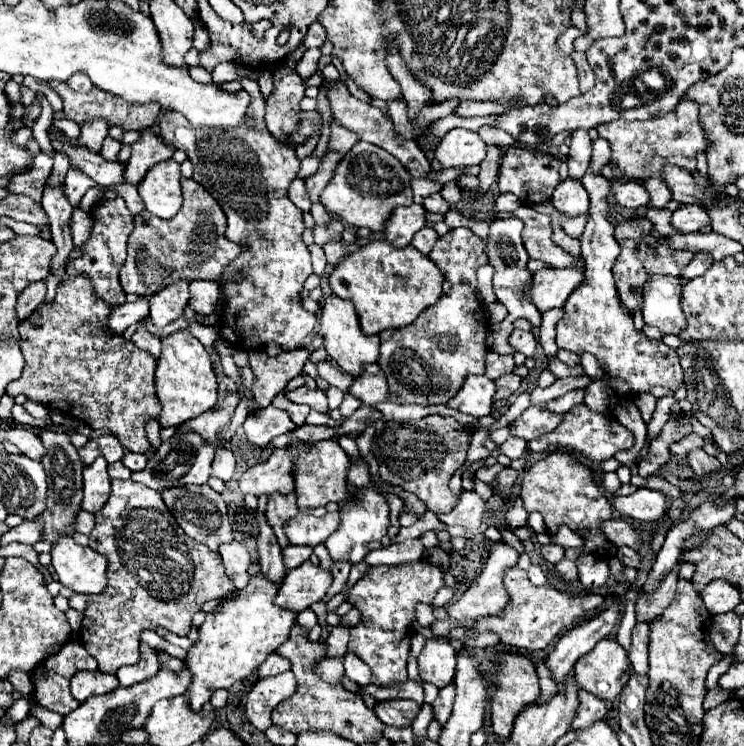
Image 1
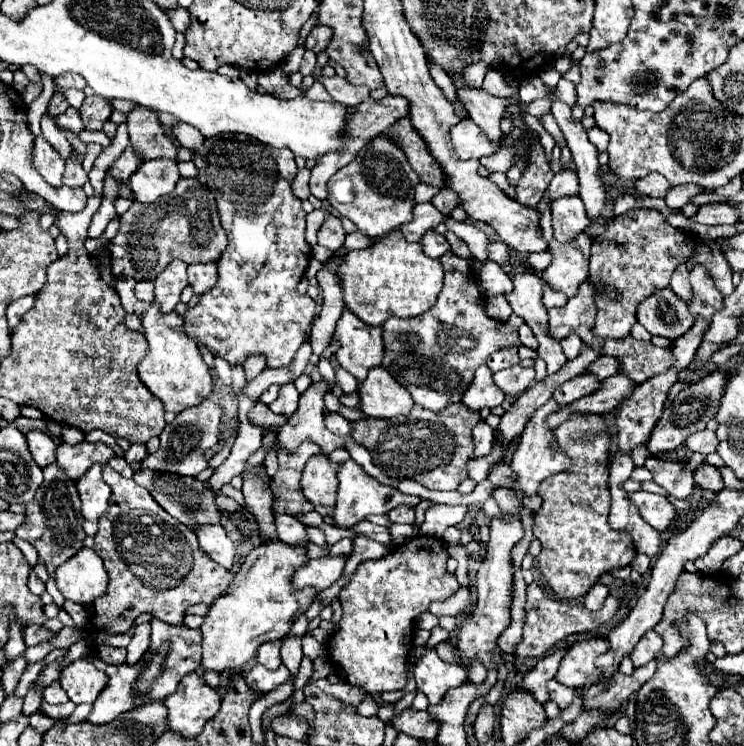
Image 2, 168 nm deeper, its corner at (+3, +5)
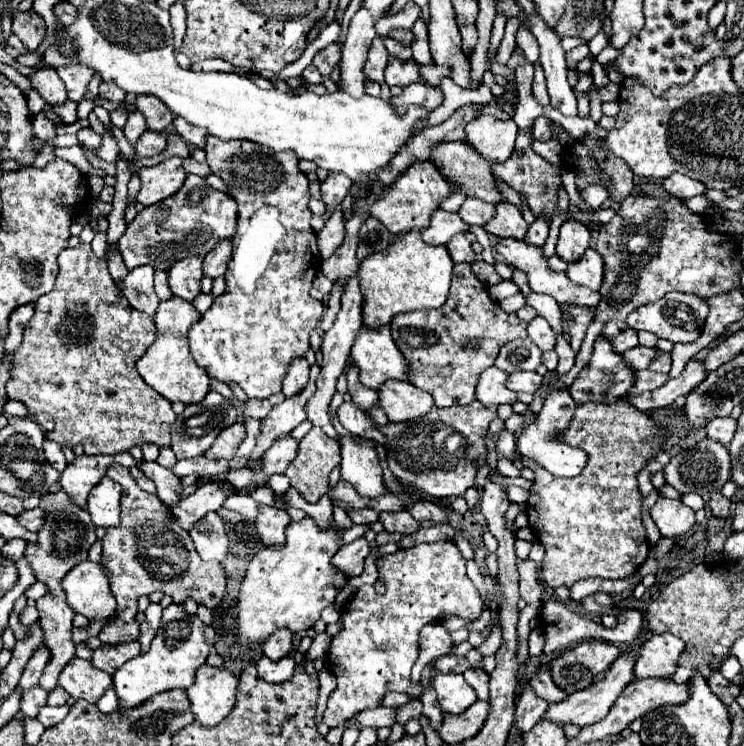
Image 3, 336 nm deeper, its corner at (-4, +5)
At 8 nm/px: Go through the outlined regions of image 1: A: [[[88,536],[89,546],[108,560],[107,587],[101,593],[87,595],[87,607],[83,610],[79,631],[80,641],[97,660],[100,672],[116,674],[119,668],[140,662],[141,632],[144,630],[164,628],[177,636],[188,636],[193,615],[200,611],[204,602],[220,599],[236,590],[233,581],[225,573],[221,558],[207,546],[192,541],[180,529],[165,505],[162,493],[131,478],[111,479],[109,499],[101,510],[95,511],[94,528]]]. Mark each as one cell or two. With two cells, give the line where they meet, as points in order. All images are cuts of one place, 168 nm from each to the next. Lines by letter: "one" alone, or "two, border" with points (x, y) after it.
A: one

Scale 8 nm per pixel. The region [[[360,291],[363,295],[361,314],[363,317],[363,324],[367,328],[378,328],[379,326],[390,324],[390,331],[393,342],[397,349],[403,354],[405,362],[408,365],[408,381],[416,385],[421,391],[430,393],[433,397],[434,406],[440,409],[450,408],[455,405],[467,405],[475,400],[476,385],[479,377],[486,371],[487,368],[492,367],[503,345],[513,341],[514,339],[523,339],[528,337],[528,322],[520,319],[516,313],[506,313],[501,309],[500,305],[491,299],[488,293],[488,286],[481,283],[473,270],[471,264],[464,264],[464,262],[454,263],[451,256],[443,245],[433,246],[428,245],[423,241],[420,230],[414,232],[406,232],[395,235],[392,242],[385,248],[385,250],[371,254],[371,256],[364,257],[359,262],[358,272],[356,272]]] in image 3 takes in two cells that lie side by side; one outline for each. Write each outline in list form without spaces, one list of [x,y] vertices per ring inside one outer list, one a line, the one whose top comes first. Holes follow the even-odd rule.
[[[420,230],[395,235],[385,250],[364,257],[359,262],[356,277],[358,277],[360,291],[363,295],[361,308],[363,324],[367,328],[375,329],[390,324],[393,317],[399,313],[415,312],[422,309],[436,311],[447,299],[452,272],[454,272],[454,262],[451,260],[447,248],[443,245],[428,245],[423,241]]]
[[[454,263],[445,303],[434,310],[399,313],[390,321],[393,342],[408,365],[408,381],[430,393],[440,409],[467,405],[475,400],[479,377],[492,367],[503,345],[528,337],[528,322],[516,313],[506,313],[491,299],[471,264]]]

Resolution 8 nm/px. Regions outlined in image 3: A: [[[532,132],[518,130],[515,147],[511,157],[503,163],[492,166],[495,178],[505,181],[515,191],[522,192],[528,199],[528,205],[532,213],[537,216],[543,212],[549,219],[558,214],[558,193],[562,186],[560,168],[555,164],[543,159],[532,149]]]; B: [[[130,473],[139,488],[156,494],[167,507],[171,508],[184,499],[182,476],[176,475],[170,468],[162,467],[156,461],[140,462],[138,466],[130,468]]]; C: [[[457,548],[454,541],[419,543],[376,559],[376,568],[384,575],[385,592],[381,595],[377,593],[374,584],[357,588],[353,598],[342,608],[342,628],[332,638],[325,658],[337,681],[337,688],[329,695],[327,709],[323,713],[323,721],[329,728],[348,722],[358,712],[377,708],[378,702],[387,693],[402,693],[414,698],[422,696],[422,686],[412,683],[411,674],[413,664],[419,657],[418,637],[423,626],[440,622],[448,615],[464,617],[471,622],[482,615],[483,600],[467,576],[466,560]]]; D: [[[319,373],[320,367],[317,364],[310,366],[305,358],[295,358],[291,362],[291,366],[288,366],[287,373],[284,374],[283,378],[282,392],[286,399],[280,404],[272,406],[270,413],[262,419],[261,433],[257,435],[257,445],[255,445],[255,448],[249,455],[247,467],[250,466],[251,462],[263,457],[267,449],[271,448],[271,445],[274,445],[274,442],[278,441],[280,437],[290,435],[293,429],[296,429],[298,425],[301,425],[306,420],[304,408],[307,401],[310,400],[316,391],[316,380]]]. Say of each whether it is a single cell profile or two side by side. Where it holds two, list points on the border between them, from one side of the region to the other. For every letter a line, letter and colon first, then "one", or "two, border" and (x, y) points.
A: one
B: two, border (139, 465), (140, 470), (154, 485), (156, 493)
C: one
D: two, border (310, 366), (305, 386), (298, 393), (286, 398)

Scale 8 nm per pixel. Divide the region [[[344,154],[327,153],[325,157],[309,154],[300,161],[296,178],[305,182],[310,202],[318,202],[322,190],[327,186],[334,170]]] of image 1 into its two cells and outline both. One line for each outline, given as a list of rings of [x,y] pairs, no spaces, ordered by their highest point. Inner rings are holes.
[[[309,154],[306,158],[300,161],[299,171],[297,171],[296,178],[303,181],[311,177],[312,174],[318,173],[318,170],[322,167],[325,160],[323,156],[315,156],[315,154]]]
[[[327,153],[318,173],[312,174],[311,177],[304,181],[310,202],[316,203],[319,201],[322,190],[331,180],[332,174],[334,174],[334,170],[343,156],[344,154],[340,153]]]

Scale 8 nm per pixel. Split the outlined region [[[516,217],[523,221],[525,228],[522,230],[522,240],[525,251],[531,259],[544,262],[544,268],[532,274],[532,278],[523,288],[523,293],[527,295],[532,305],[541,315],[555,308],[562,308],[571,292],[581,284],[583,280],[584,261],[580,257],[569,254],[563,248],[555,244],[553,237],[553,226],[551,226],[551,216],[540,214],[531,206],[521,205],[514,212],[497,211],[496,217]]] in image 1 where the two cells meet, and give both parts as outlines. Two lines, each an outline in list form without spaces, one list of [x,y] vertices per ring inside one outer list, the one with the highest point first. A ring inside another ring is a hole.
[[[521,205],[514,212],[497,211],[496,217],[516,217],[523,221],[522,240],[525,251],[531,259],[544,262],[551,269],[574,269],[580,257],[569,254],[555,244],[551,216],[540,214],[531,206]]]
[[[584,261],[574,269],[551,269],[544,267],[532,274],[523,288],[532,305],[541,315],[555,308],[562,308],[571,292],[583,280]]]

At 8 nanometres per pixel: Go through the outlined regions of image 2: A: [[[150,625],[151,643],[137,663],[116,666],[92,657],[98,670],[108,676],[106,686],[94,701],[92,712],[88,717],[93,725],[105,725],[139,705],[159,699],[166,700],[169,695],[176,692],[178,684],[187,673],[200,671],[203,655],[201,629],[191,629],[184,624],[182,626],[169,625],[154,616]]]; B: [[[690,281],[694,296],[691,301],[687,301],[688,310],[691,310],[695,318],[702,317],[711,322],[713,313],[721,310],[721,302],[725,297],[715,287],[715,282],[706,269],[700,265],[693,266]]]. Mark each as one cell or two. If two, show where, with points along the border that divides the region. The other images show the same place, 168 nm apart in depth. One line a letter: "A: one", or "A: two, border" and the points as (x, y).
A: one
B: one

